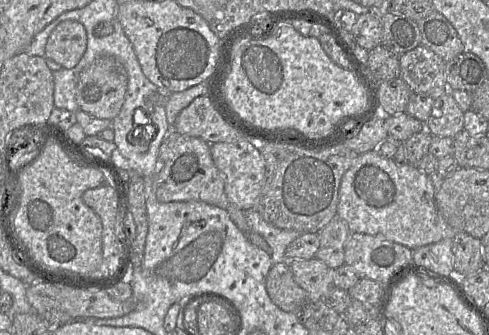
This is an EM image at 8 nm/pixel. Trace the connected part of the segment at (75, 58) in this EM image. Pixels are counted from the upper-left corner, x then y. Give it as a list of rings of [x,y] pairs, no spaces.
[[[77,21],[60,22],[50,33],[45,45],[45,58],[64,68],[75,67],[87,45],[85,27]]]

